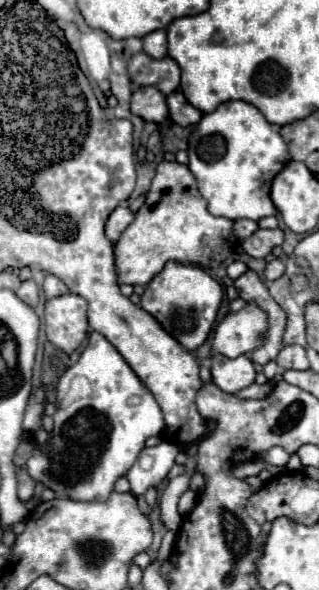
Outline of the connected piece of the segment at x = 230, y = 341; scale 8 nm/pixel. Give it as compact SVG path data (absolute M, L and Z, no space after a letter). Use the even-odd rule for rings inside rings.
M247 304L241 312L227 314L225 320L215 328L211 352L223 354L225 358L237 358L237 356L243 356L243 354L251 354L263 342L265 330L267 330L267 314L253 304Z

